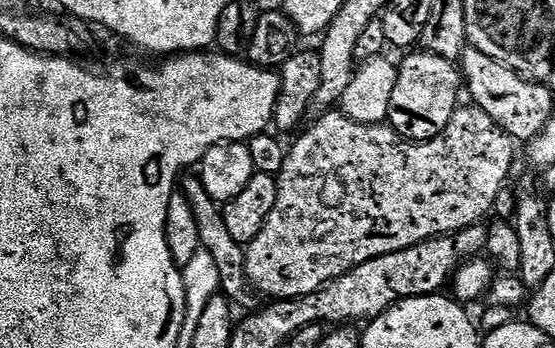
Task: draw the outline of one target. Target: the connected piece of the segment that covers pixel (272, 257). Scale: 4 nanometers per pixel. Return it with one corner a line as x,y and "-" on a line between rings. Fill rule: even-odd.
473,104
459,105
458,111
452,116
444,133
427,142
410,142
400,137
389,124
360,124
347,114
343,114
338,108
329,110
327,114
313,119
309,124
310,127
307,125
297,135
299,138
295,140
294,147
290,146
285,151
286,159
283,161
283,168
276,175
278,180
276,208
272,208
264,228
260,228
260,236
256,236
256,240
252,240
250,245
245,247
246,279
253,284
259,295
266,297
267,294
270,300
308,296
321,286
326,286
332,280
344,276
344,272
364,264
364,260
376,260
376,256
384,256
388,252
400,252
404,248
412,248
429,238
435,238
441,234
455,234
457,230
479,225
483,221
482,217
493,211
496,196
499,195
502,187
507,185
506,177
514,166
515,139
505,134
496,124
496,120
488,116
488,112
484,112

